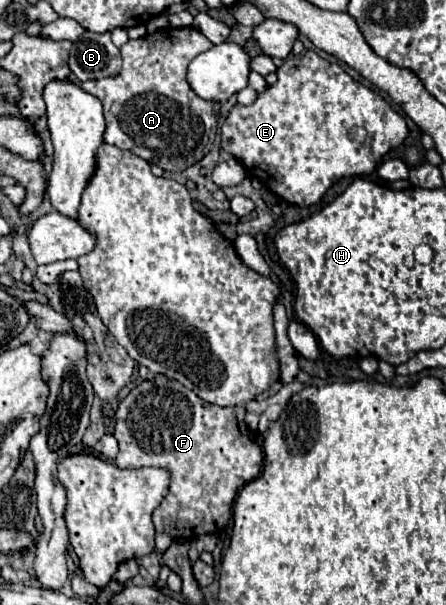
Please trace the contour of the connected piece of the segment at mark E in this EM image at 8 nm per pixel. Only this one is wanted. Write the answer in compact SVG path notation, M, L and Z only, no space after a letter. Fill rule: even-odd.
M313 50L299 56L289 56L277 68L277 82L249 106L235 104L221 126L221 148L237 158L253 176L257 176L271 192L297 206L317 204L323 194L345 176L371 174L377 162L393 148L397 148L409 130L403 120L377 92L353 80L339 64L331 64ZM363 126L367 130L365 142L349 138L349 130Z

